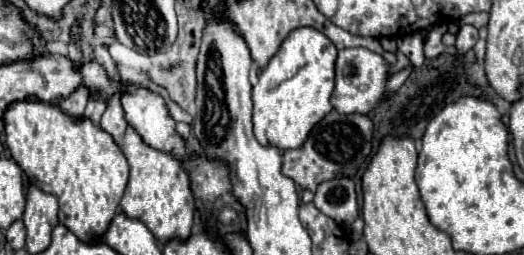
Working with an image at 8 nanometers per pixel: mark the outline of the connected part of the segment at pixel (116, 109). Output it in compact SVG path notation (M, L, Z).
M114 93L110 99L108 99L108 105L106 105L106 111L102 115L102 121L100 121L100 127L104 131L108 131L114 141L120 145L122 143L122 131L126 131L128 127L128 121L124 117L124 109L122 109L122 93Z

